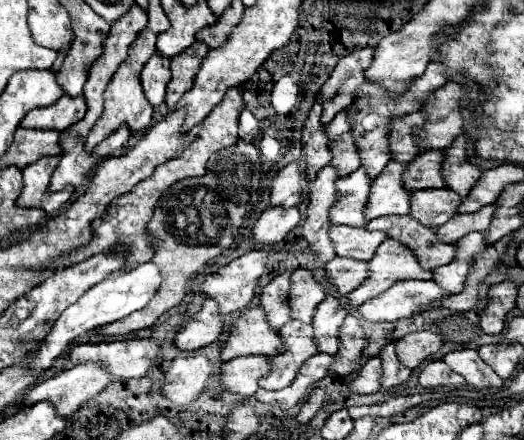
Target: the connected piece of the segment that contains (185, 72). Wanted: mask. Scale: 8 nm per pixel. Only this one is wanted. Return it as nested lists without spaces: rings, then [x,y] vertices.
[[[195,40],[189,50],[177,54],[177,58],[171,58],[171,82],[167,84],[167,106],[169,110],[175,108],[175,104],[181,100],[181,96],[193,86],[193,78],[199,70],[201,58],[209,52],[209,46],[201,40]]]

